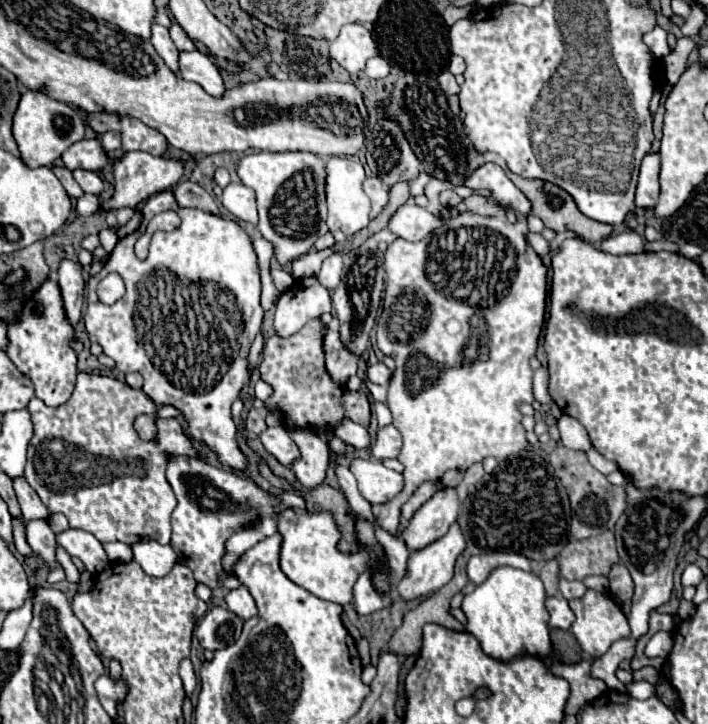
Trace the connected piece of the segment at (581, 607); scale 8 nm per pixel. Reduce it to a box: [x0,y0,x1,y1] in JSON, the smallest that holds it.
[570,590,630,658]

